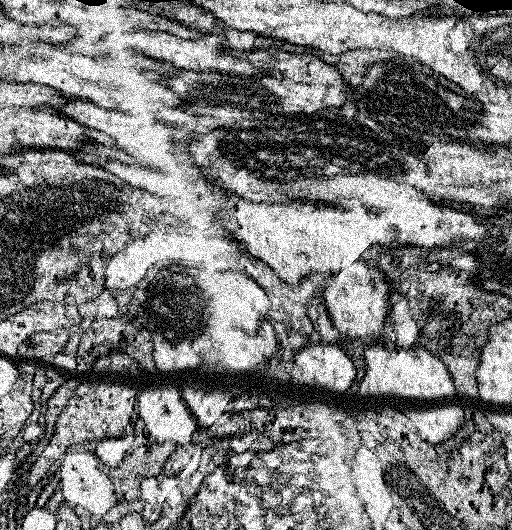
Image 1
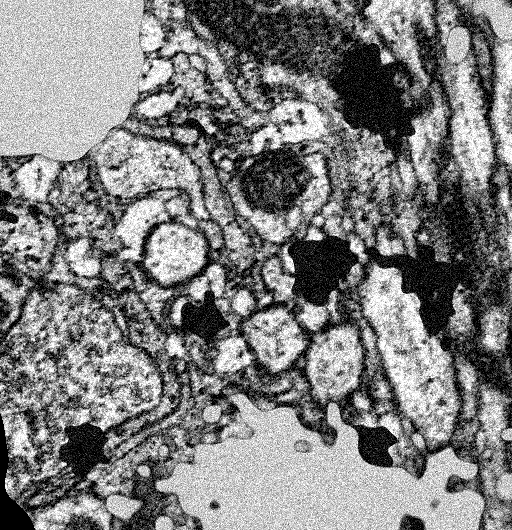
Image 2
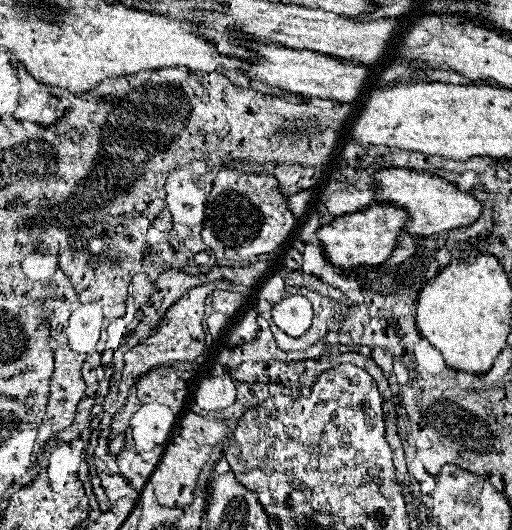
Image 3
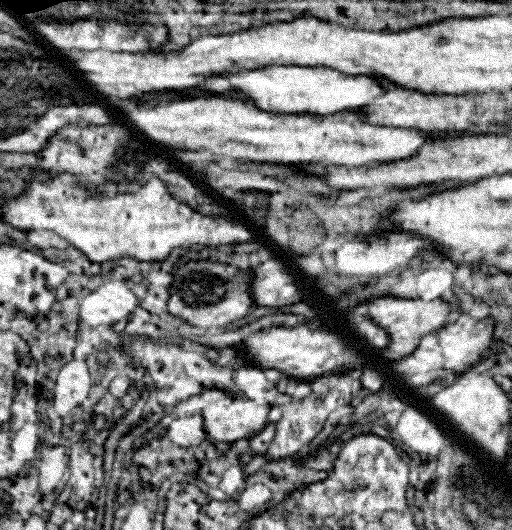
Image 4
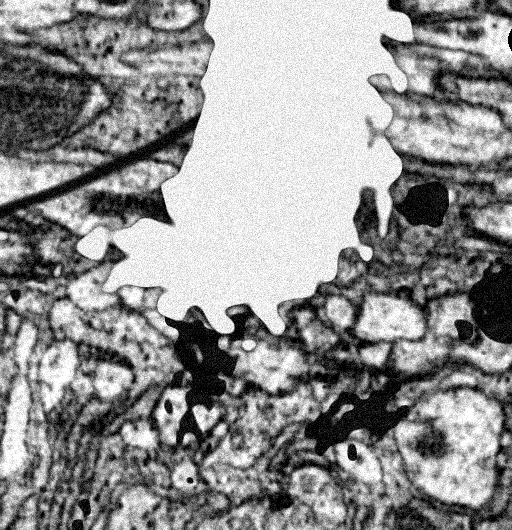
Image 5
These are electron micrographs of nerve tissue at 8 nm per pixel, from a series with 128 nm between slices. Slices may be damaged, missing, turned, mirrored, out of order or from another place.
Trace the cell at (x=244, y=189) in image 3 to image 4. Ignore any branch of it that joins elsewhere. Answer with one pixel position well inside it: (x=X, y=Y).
(x=208, y=296)

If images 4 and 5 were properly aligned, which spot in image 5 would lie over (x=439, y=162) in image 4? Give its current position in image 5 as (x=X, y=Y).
(x=464, y=165)

